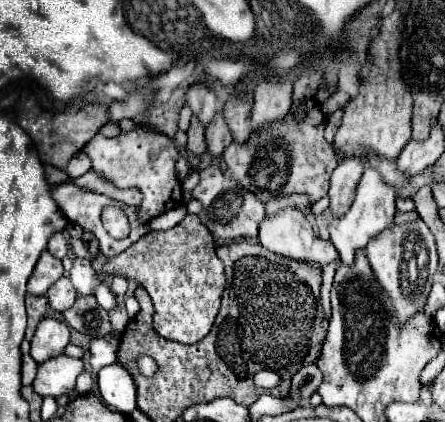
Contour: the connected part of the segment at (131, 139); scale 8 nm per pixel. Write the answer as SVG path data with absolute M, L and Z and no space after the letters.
M133 129L129 133L121 133L119 137L105 137L105 135L95 135L95 139L91 139L91 143L87 143L87 147L83 149L91 161L93 161L93 169L97 173L101 173L105 179L113 181L117 187L137 187L143 193L143 203L141 203L141 211L139 211L139 219L149 221L173 207L179 207L183 201L183 189L181 183L175 175L175 163L179 159L179 149L175 145L175 141L163 133L153 133L153 131L143 131L143 129Z

